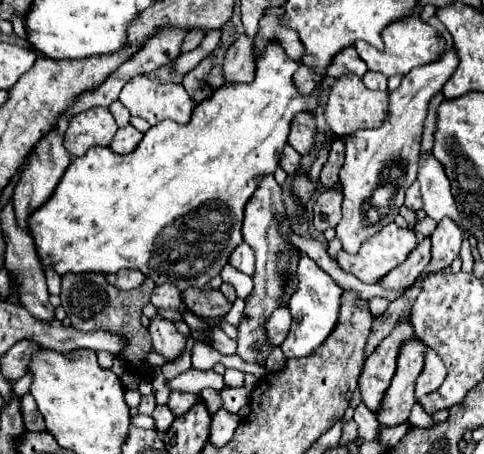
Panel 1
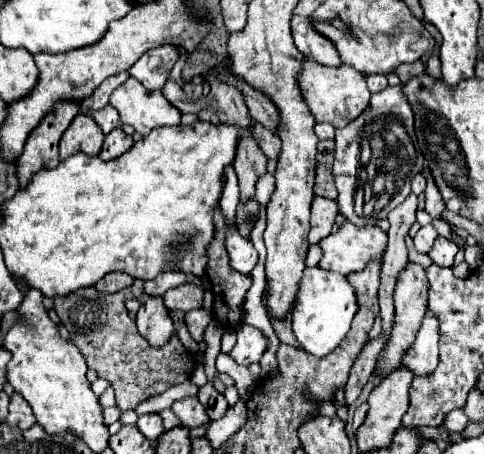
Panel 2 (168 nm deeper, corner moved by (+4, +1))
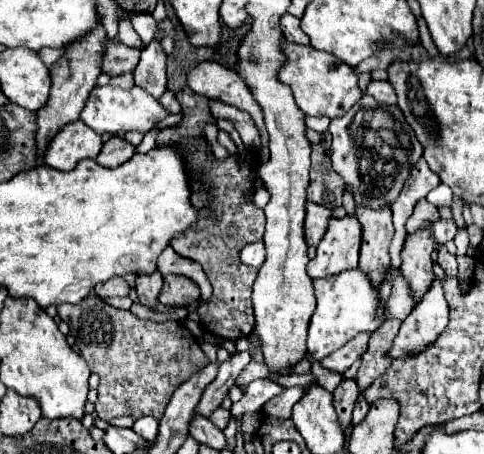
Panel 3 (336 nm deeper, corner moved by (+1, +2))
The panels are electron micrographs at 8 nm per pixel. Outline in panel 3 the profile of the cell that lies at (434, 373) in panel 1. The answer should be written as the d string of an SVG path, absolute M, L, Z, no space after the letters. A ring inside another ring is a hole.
M432 282L422 302L402 322L390 354L394 358L412 356L430 348L448 324L448 302L440 282Z

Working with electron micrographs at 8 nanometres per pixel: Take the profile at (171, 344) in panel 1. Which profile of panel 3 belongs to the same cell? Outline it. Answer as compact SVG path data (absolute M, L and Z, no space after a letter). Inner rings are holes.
M154 272L154 274L140 274L138 280L136 280L136 292L138 292L138 300L142 306L154 310L160 302L158 302L158 296L162 292L162 284L164 284L164 278Z

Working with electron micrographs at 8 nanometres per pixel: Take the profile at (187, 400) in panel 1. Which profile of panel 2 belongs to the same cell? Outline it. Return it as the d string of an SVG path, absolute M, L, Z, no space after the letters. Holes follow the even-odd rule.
M185 397L177 403L173 403L171 409L183 421L183 425L189 427L189 429L209 423L209 417L207 417L207 413L205 413L205 409L203 409L203 405L199 403L197 397Z

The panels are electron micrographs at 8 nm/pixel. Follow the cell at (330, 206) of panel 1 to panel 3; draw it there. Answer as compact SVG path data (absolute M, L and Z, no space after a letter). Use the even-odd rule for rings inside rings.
M308 202L308 206L306 206L306 240L310 246L318 246L318 242L322 240L322 236L328 230L330 218L332 218L332 212L326 206Z

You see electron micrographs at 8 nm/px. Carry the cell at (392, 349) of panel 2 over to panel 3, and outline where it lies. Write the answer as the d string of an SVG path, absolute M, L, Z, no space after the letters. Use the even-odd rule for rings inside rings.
M422 228L416 234L408 234L404 248L402 248L402 276L410 286L412 298L418 304L426 290L430 290L430 284L434 282L432 274L432 250L438 244L430 238L430 228Z

